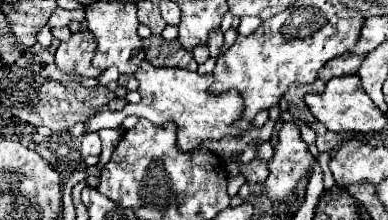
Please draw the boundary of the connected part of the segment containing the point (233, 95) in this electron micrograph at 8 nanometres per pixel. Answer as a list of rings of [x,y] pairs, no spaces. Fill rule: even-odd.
[[[142,62],[138,72],[134,74],[140,82],[142,88],[152,88],[152,90],[138,90],[142,94],[142,100],[137,104],[128,103],[124,115],[122,110],[108,110],[108,106],[100,108],[98,114],[94,114],[86,122],[84,132],[98,132],[102,128],[118,128],[124,118],[136,115],[140,118],[148,118],[154,124],[166,124],[166,122],[176,122],[178,126],[178,148],[182,152],[190,152],[202,142],[218,142],[226,136],[230,138],[240,138],[244,136],[244,130],[234,128],[234,124],[242,118],[242,96],[240,92],[226,92],[226,94],[212,94],[208,92],[212,84],[212,74],[198,74],[190,70],[180,70],[180,68],[154,68],[150,62]]]

